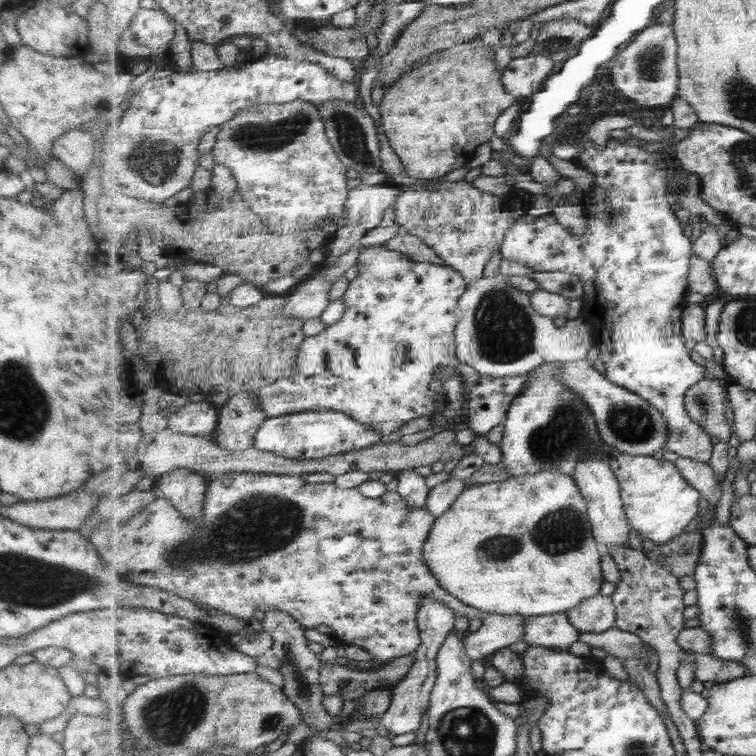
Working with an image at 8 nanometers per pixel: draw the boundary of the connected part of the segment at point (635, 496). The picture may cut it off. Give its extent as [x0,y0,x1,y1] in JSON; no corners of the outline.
[609,450,701,548]

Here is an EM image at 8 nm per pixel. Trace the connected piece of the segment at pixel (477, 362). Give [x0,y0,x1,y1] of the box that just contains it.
[457,276,594,377]

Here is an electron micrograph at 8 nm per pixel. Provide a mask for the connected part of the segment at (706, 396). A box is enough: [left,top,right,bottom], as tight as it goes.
[686,377,733,442]

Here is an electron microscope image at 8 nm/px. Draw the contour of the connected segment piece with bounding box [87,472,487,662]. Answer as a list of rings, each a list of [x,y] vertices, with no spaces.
[[[229,472],[229,474],[223,474],[217,479],[208,477],[207,483],[208,492],[204,503],[205,517],[199,525],[189,523],[176,506],[162,496],[159,496],[152,504],[149,504],[148,508],[139,512],[135,518],[125,524],[119,522],[116,524],[111,522],[97,524],[89,533],[87,540],[102,559],[103,567],[112,573],[119,571],[123,575],[123,579],[137,583],[137,585],[155,587],[155,589],[175,593],[195,602],[195,604],[202,602],[211,608],[210,611],[216,609],[245,622],[253,618],[257,609],[266,614],[271,607],[277,607],[283,613],[293,616],[304,629],[316,629],[320,624],[327,625],[333,631],[332,635],[336,640],[342,644],[361,647],[371,654],[371,659],[376,662],[391,662],[402,656],[413,655],[421,646],[422,638],[418,626],[418,613],[423,596],[431,596],[435,600],[449,604],[457,618],[464,617],[469,621],[480,618],[483,622],[487,616],[477,608],[461,602],[456,596],[451,595],[449,591],[441,587],[441,583],[433,575],[433,571],[429,569],[424,558],[424,547],[437,519],[427,508],[412,508],[397,491],[387,492],[381,498],[371,499],[366,498],[357,488],[341,489],[334,482],[331,484],[310,484],[302,478],[302,475],[261,474],[261,472]]]

